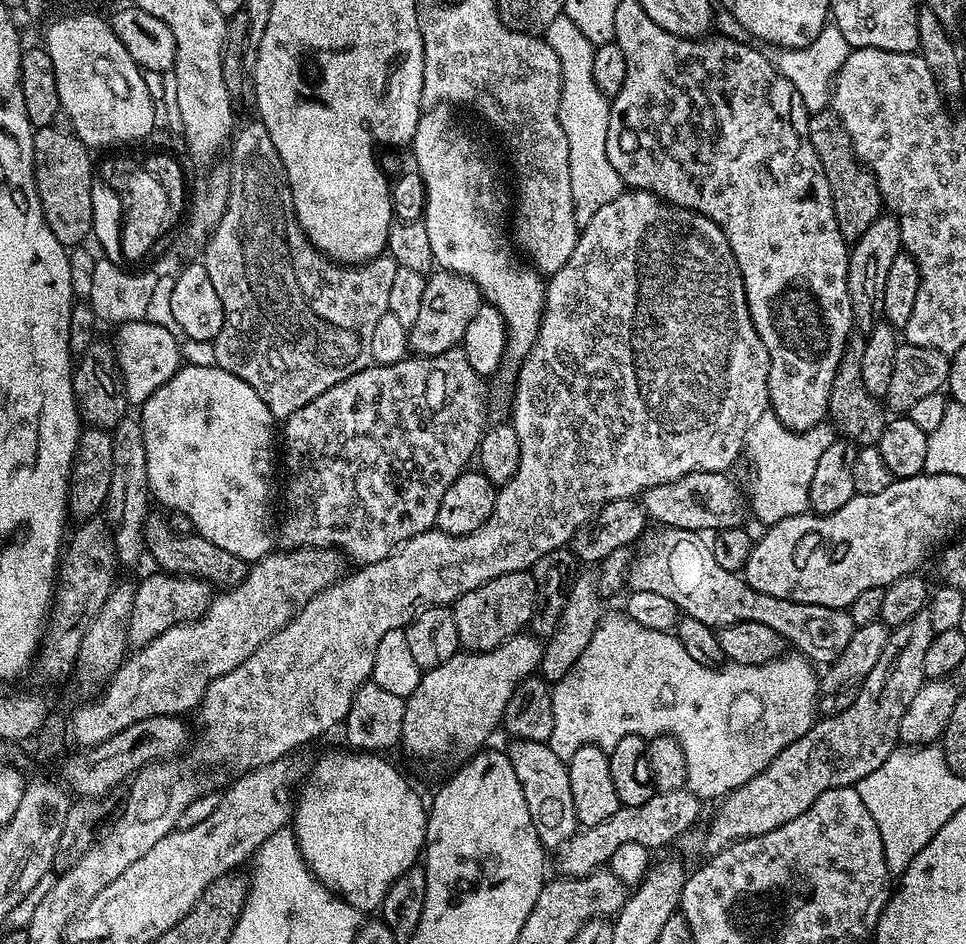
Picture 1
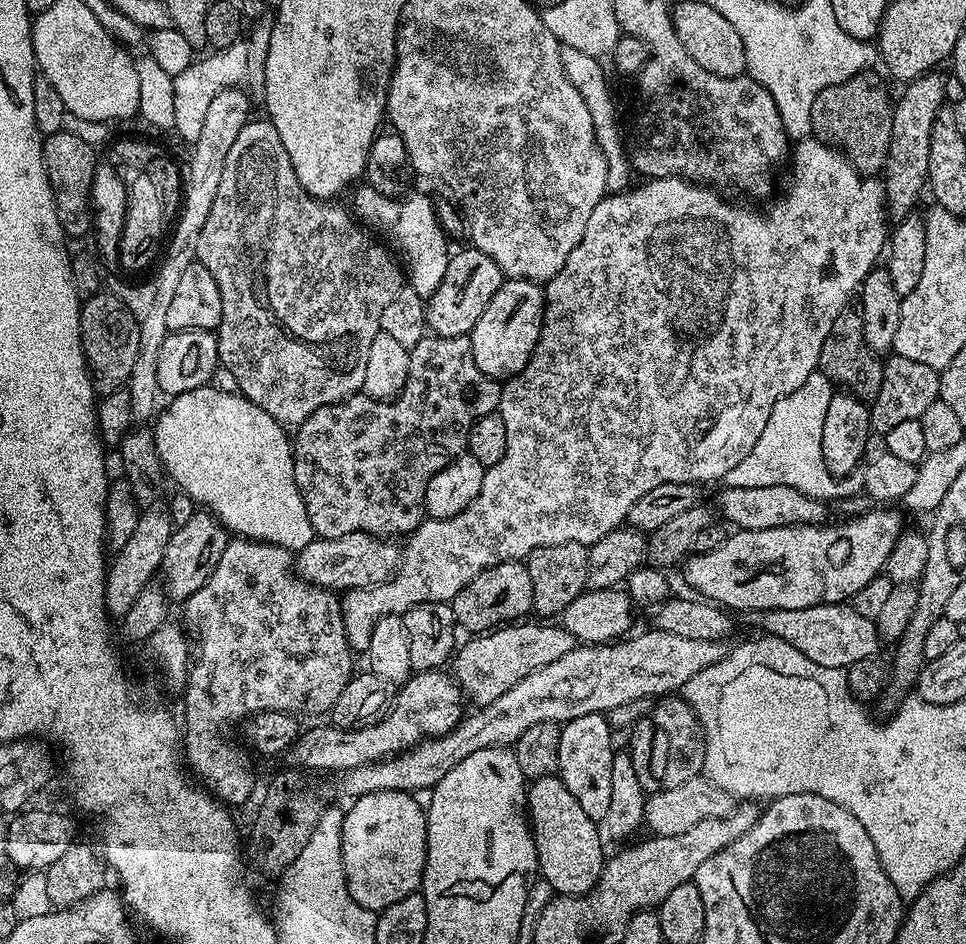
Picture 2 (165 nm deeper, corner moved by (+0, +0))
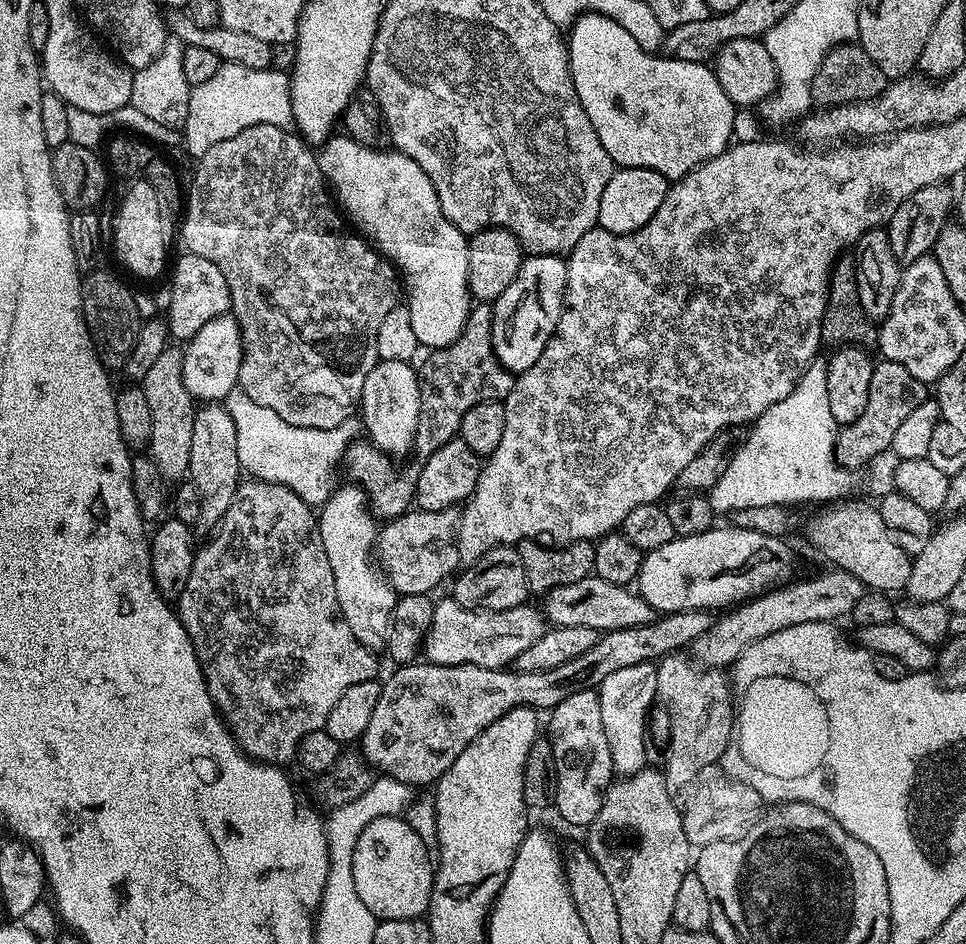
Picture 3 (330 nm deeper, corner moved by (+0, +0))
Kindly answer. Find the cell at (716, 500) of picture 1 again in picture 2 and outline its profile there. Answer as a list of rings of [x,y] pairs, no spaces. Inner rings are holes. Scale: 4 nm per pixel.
[[[724,486],[721,489],[720,497],[716,500],[717,505],[715,504],[719,515],[729,525],[736,524],[732,526],[745,532],[785,528],[795,524],[823,524],[829,519],[829,505],[825,501],[810,498],[794,490],[794,486]]]

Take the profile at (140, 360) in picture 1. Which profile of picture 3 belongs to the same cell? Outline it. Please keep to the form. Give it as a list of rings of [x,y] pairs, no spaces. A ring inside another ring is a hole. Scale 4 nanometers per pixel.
[[[232,315],[219,316],[214,322],[206,322],[183,349],[182,382],[196,402],[224,402],[240,382],[242,366],[242,334]]]

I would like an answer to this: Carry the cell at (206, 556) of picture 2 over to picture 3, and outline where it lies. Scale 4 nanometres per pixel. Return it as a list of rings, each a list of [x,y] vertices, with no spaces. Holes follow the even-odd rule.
[[[208,402],[197,407],[194,418],[194,434],[190,437],[190,466],[187,479],[198,490],[198,502],[202,502],[199,527],[211,530],[230,510],[230,502],[236,500],[236,487],[242,482],[242,469],[238,458],[238,441],[234,420],[220,402]]]

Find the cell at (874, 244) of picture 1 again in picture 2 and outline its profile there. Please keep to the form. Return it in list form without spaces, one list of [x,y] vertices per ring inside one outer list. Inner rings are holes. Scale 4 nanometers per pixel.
[[[936,70],[925,72],[918,79],[907,81],[905,88],[908,89],[901,94],[900,100],[898,96],[892,109],[892,137],[882,179],[886,212],[896,222],[913,215],[915,208],[912,207],[919,202],[920,191],[925,191],[928,183],[930,130],[934,126],[934,118],[945,107],[944,91],[948,88],[947,82],[938,73]]]

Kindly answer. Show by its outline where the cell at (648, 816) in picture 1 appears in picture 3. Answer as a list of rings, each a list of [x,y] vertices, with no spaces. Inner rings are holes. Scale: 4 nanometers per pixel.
[[[711,764],[706,766],[706,770],[702,770],[702,774],[698,774],[692,789],[692,797],[688,799],[688,805],[682,809],[686,838],[693,846],[703,846],[719,840],[737,840],[760,821],[765,811],[766,801],[758,794],[758,790],[754,790],[754,786],[746,786],[746,782],[738,782],[730,774],[726,774],[720,764]]]

